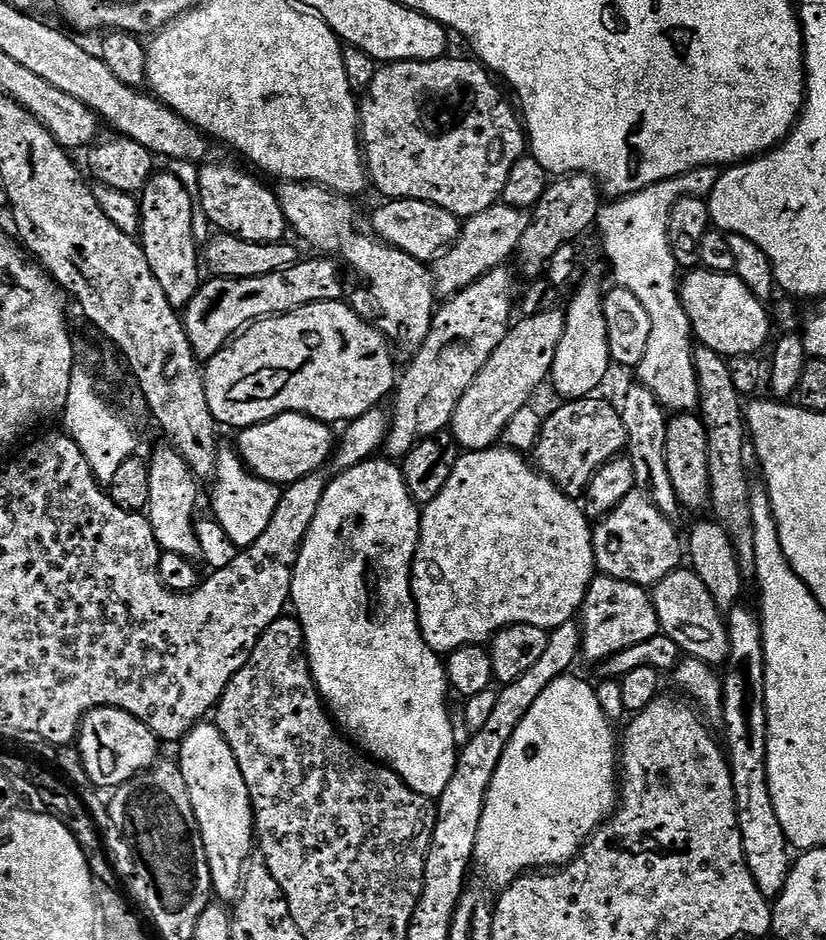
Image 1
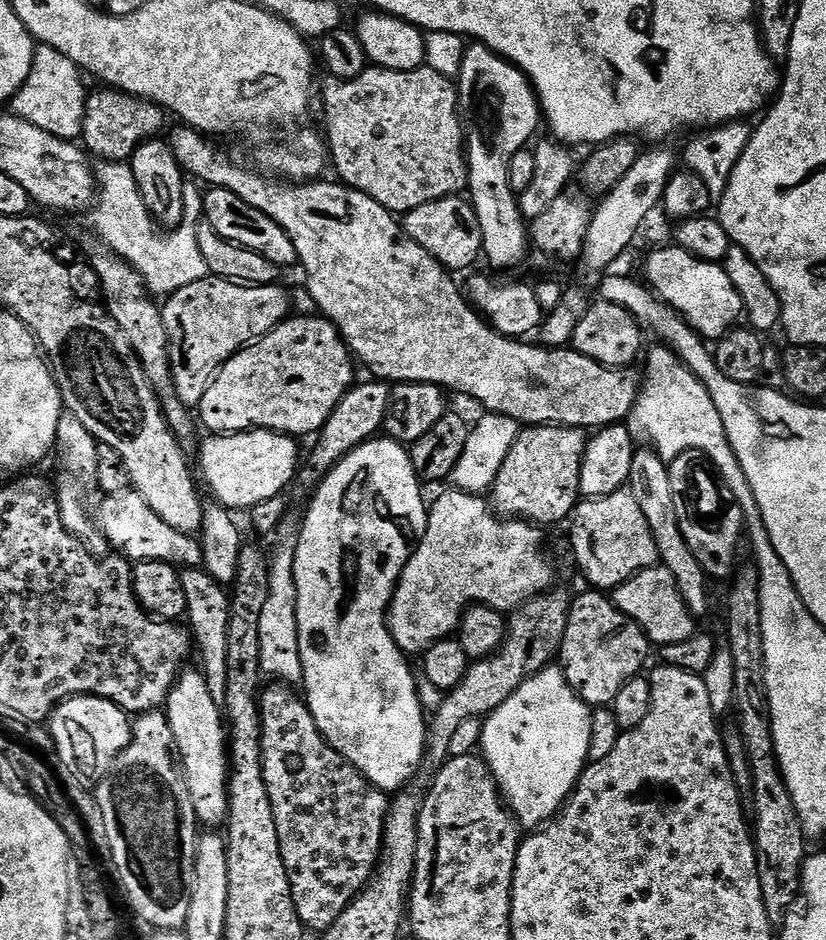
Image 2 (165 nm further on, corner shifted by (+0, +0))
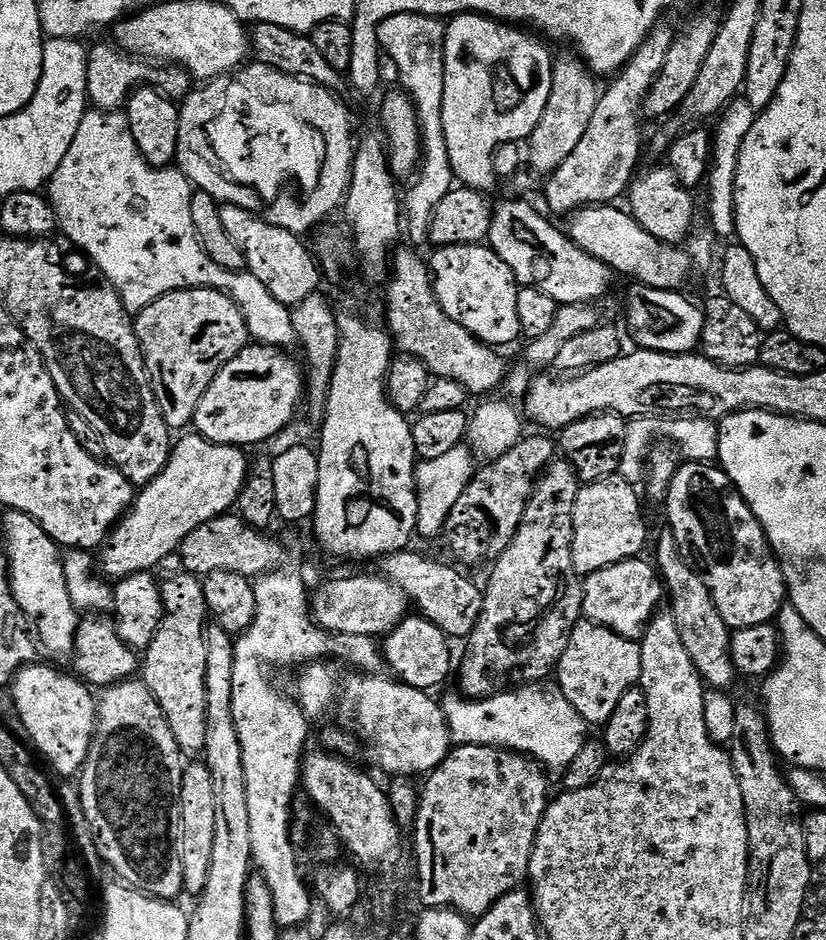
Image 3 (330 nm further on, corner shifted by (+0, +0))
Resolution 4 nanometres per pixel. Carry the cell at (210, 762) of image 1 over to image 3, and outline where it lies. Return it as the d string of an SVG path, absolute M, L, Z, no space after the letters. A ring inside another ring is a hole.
M179 575L173 580L163 581L164 621L154 642L149 646L148 651L143 653L142 679L144 685L154 694L158 706L162 706L166 714L166 722L170 722L170 730L174 730L174 738L178 742L181 753L196 758L203 753L206 746L206 629L210 617L203 583L197 577Z

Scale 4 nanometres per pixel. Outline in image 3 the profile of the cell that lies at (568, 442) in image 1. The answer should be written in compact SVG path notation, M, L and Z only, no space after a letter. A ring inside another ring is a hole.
M528 434L502 458L485 463L481 467L484 469L473 475L472 481L462 492L462 498L458 498L454 510L450 510L442 533L442 540L448 543L448 552L457 565L465 569L475 564L487 565L508 549L522 522L522 514L530 502L532 491L536 489L540 473L552 463L557 452L555 439L547 440L544 436Z

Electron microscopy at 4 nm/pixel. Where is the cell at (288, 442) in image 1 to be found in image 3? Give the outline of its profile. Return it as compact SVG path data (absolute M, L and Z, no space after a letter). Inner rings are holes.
M191 435L175 441L164 470L139 489L132 507L103 545L98 568L109 581L119 582L132 574L156 570L194 529L225 515L231 509L228 507L239 501L250 467L249 457L244 457L245 449L230 444L211 444L205 436Z

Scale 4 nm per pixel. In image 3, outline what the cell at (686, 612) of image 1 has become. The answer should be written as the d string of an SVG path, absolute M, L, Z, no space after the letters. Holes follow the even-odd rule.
M633 558L590 573L583 581L583 619L608 628L627 640L639 641L648 629L648 623L657 615L659 608L656 607L659 606L660 600L662 604L666 596L659 571L649 561L648 564L644 558Z

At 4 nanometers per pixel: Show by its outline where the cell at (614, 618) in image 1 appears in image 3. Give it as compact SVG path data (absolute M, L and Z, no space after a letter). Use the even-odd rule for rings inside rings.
M581 619L576 629L570 634L570 642L566 642L566 650L556 667L555 679L560 679L558 691L565 696L582 714L582 718L590 726L602 726L614 714L622 694L637 687L642 674L642 650L635 640L627 640L614 634L608 628L591 624Z

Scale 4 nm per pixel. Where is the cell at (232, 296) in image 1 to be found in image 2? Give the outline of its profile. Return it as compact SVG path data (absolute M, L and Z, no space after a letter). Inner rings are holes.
M205 278L182 286L163 301L172 381L180 401L198 406L221 366L241 348L257 341L290 316L289 289L275 284L235 284Z

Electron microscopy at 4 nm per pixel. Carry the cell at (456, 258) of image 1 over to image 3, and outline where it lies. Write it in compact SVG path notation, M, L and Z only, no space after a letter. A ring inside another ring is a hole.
M564 56L561 60L559 57L553 63L550 102L546 102L546 110L542 110L538 126L526 141L526 160L531 171L536 174L556 172L562 162L574 154L578 142L582 142L582 137L590 126L590 118L594 118L594 110L600 100L601 89L596 88L597 77L588 71L588 65L583 60L569 56Z

